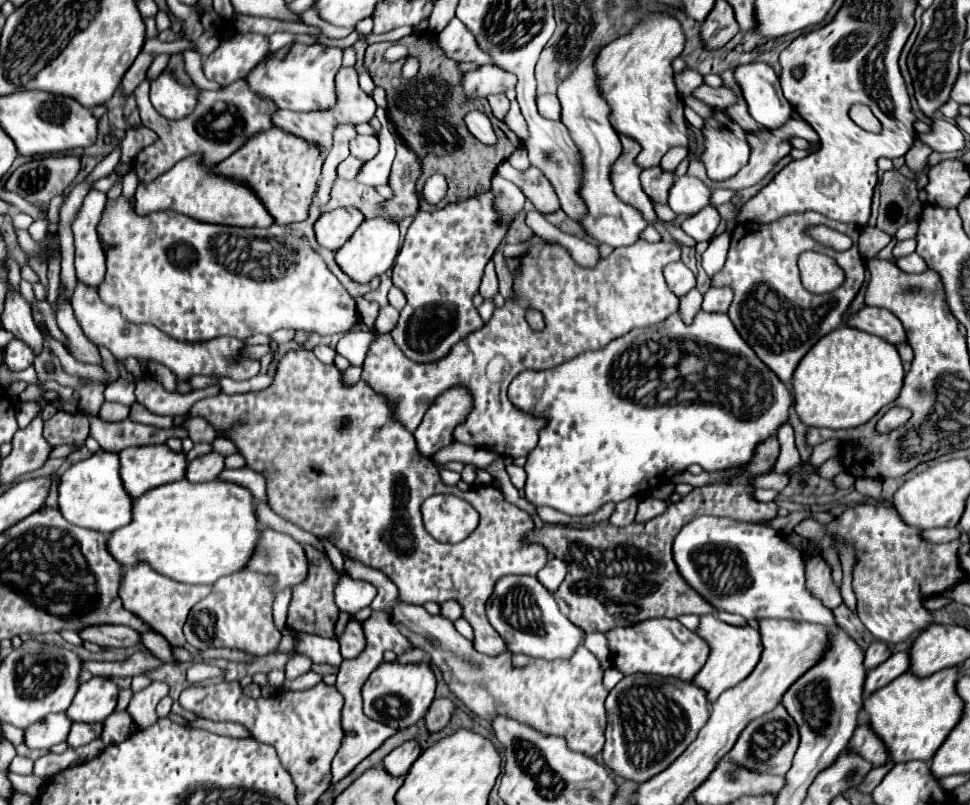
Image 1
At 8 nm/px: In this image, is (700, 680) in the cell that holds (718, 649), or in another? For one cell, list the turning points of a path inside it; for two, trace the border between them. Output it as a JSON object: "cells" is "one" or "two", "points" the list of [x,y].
{"cells":"one","points":[[719,669]]}

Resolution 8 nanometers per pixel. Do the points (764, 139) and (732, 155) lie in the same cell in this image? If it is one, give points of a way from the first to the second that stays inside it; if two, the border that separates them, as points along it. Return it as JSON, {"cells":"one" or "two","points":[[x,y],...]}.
{"cells":"two","points":[[698,157],[705,165],[707,176],[712,181],[728,180],[735,176],[735,174],[738,174],[749,163],[751,145],[747,140],[748,133]]}

